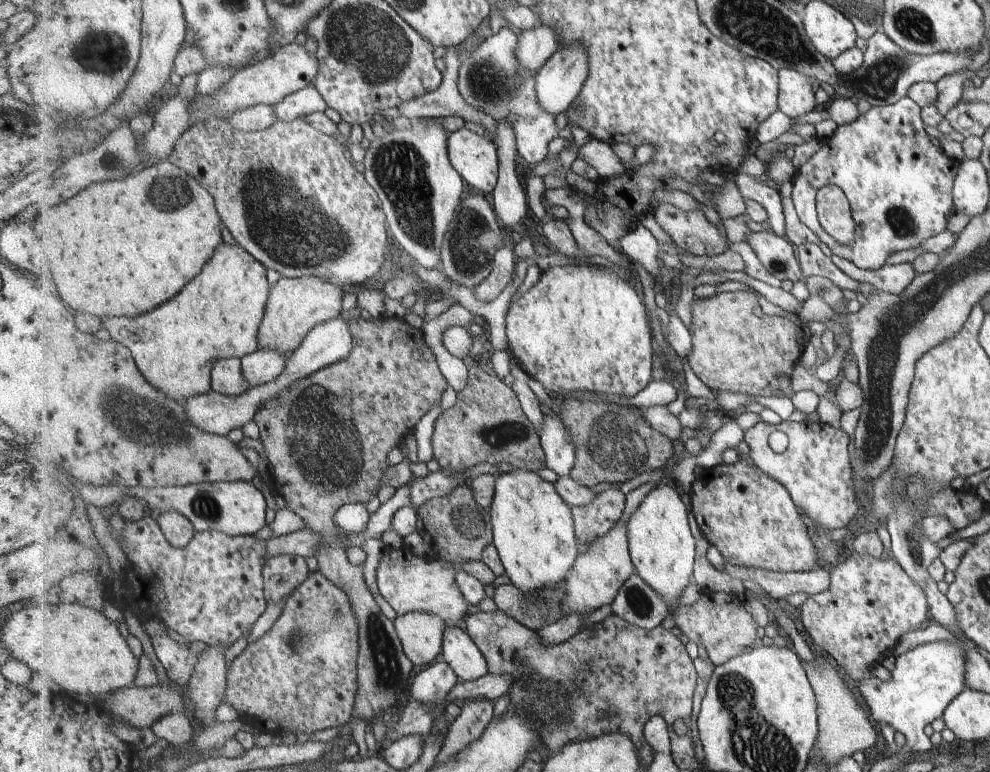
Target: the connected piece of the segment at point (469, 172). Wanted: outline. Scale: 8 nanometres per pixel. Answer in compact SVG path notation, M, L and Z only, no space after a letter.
M459 129L448 136L448 155L468 184L491 197L500 175L500 158L493 138Z

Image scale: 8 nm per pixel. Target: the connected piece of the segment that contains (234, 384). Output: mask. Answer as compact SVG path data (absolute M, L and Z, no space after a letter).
M233 357L218 360L212 372L212 389L226 395L241 395L250 389L244 376L242 359Z

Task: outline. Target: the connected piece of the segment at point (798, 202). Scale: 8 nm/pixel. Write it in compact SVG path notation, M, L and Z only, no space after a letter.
M907 95L890 105L871 106L857 120L838 125L835 133L823 140L823 151L817 152L806 165L797 170L794 177L792 197L801 220L819 235L823 243L826 235L817 218L818 192L827 185L842 188L852 206L852 215L857 224L854 243L847 246L828 244L828 248L840 257L853 262L863 269L877 270L885 265L887 256L899 250L918 247L921 242L943 232L947 216L951 212L951 182L958 172L960 163L947 158L939 148L935 148L923 132L919 118L919 107Z

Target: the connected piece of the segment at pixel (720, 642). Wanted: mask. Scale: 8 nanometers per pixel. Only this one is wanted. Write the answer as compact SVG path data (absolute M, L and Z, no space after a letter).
M703 594L697 604L681 605L677 611L671 613L672 620L678 633L683 633L696 644L703 644L714 664L722 665L745 652L747 648L753 648L757 640L757 621L747 608L741 606L741 599L743 598L729 600L729 604L721 600L721 606L717 606L709 594Z

